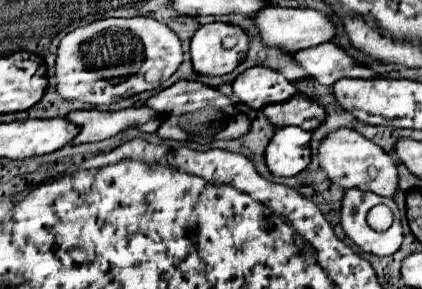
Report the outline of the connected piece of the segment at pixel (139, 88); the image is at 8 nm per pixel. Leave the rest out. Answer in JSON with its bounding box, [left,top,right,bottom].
[57,17,183,105]

